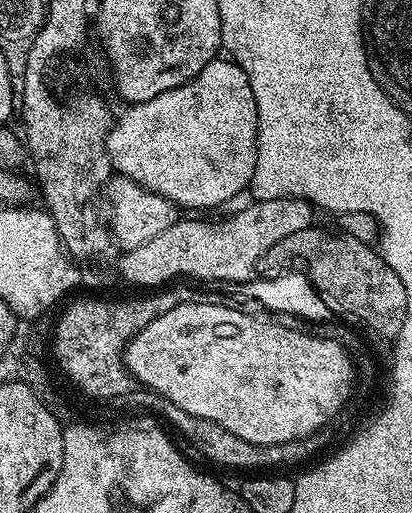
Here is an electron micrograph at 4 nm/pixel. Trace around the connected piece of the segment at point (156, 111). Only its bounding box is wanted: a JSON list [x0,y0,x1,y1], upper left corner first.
[107,57,259,209]

